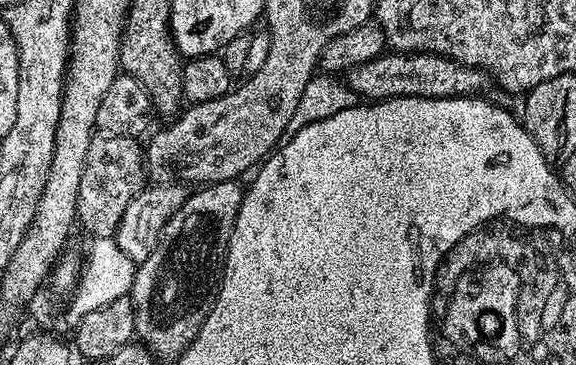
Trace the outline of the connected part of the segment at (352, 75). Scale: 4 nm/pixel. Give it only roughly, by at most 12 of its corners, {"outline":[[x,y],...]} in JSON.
{"outline":[[385,51],[347,70],[369,102],[474,97],[485,69],[437,53]]}

